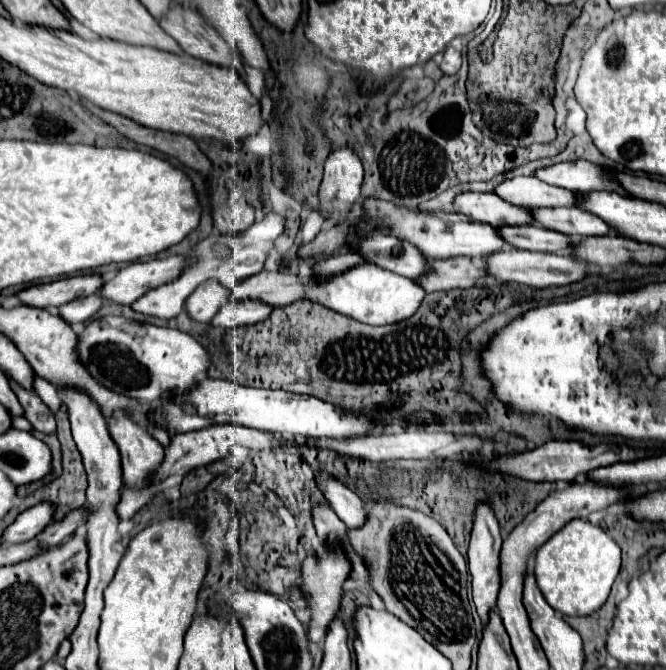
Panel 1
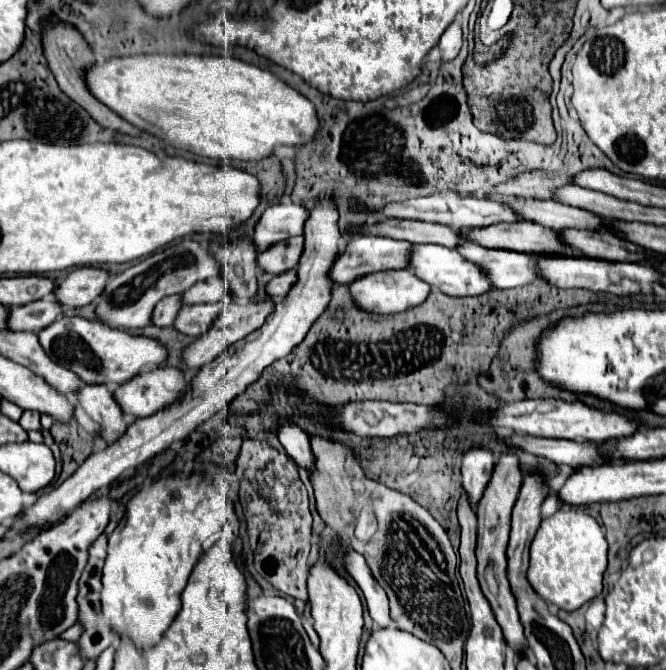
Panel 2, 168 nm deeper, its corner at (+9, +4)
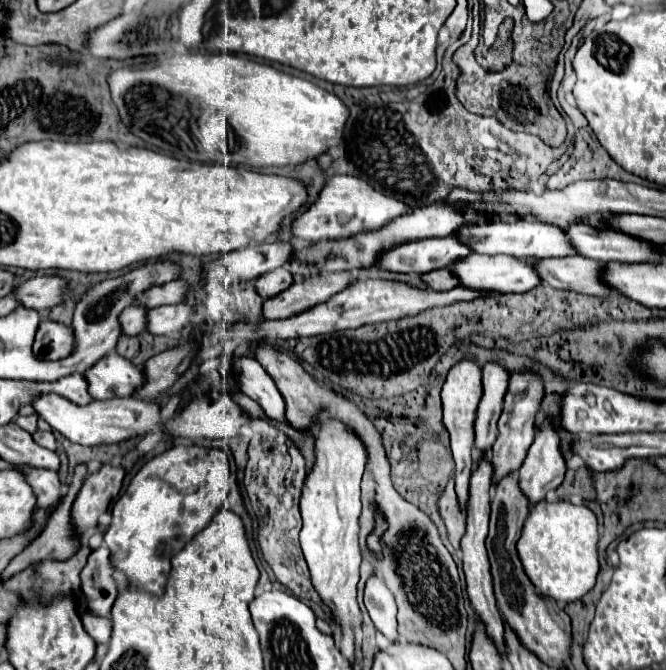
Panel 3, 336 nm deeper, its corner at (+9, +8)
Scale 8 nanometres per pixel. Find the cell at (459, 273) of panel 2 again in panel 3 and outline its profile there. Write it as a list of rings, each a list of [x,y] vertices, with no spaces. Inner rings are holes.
[[[471,254],[465,260],[455,262],[453,272],[459,276],[463,286],[477,288],[477,290],[499,290],[499,292],[529,292],[543,284],[539,274],[533,268],[531,260],[513,258],[513,256],[485,256],[485,254]]]

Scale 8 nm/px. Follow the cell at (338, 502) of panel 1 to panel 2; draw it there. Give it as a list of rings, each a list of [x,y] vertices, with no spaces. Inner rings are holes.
[[[293,424],[281,426],[277,436],[279,436],[279,442],[283,444],[285,452],[293,458],[293,462],[299,468],[305,468],[307,472],[313,472],[315,462],[313,462],[313,452],[311,452],[309,436],[301,428],[297,428]]]

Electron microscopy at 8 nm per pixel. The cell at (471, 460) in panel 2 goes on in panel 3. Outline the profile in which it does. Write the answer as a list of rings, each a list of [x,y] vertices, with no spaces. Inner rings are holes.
[[[487,362],[483,366],[483,398],[479,402],[477,420],[475,420],[475,448],[479,452],[475,456],[489,452],[493,442],[495,442],[495,438],[497,438],[497,420],[501,416],[503,396],[507,392],[507,382],[509,382],[509,370],[507,368],[503,368],[501,364],[495,364],[495,362]]]

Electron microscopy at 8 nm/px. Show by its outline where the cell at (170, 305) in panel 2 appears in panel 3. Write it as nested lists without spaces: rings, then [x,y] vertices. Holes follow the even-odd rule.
[[[139,304],[129,306],[129,310],[125,310],[125,314],[121,314],[121,334],[137,336],[139,332],[143,332],[145,324],[147,324],[145,314],[147,314],[147,308],[143,308]]]

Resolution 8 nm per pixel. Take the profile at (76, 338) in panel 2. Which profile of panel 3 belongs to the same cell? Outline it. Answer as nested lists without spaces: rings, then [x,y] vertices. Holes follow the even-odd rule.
[[[43,320],[35,344],[33,344],[33,354],[41,360],[61,360],[69,356],[73,350],[73,332],[71,328],[65,328],[63,324]]]

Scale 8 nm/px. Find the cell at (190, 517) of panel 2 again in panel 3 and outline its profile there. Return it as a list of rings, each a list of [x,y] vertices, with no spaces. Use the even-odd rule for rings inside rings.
[[[179,444],[151,458],[113,506],[113,522],[105,534],[111,564],[121,570],[127,584],[161,594],[171,572],[169,558],[211,522],[227,492],[229,458],[219,448]]]

